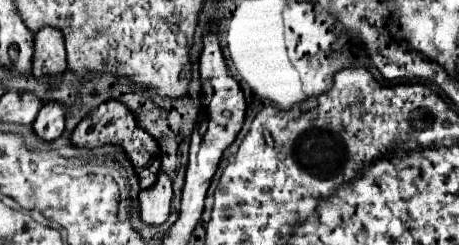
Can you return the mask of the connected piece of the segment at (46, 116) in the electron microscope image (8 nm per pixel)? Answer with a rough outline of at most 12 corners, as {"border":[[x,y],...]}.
{"border":[[45,104],[33,130],[45,142],[57,140],[65,130],[65,108]]}

